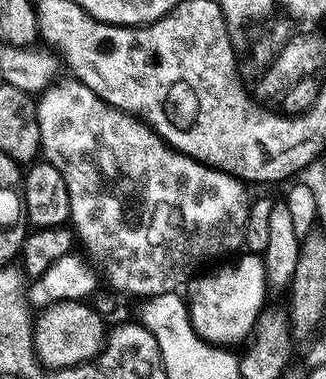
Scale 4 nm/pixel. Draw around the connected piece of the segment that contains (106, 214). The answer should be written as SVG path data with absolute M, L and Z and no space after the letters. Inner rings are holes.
M61 79L50 85L37 101L35 116L41 132L40 156L49 161L51 167L59 171L59 175L63 175L63 183L67 183L67 195L71 195L71 228L80 248L82 245L93 256L92 264L99 270L100 276L109 280L109 289L117 290L133 299L163 295L164 292L178 292L182 288L180 285L184 286L208 257L217 257L221 252L233 253L244 246L245 224L251 204L251 196L249 197L245 190L248 189L246 182L232 177L230 173L212 169L210 165L196 161L194 157L183 155L178 149L170 147L141 118L106 105L105 101L99 99L99 95L95 95L95 91L91 91L91 87L87 87L82 81L68 80ZM121 175L143 177L149 197L145 233L141 231L137 237L127 237L127 259L123 259L119 203L113 185L109 185Z

